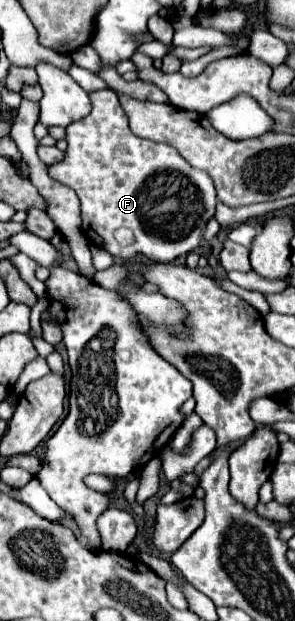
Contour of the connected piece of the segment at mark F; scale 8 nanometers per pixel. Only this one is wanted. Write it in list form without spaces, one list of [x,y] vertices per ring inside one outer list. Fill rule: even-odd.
[[[112,89],[94,91],[94,93],[90,93],[90,99],[92,99],[92,111],[90,111],[90,115],[86,115],[82,121],[76,121],[76,123],[72,123],[72,125],[66,127],[68,149],[66,149],[64,159],[58,161],[58,163],[54,163],[54,165],[48,165],[48,175],[50,175],[54,181],[58,181],[58,183],[62,183],[62,185],[66,185],[66,187],[70,187],[70,189],[76,191],[76,195],[78,195],[78,199],[80,199],[82,231],[84,231],[86,239],[88,239],[92,245],[98,245],[98,247],[106,249],[112,257],[124,259],[124,261],[132,261],[132,259],[136,259],[138,255],[144,255],[146,261],[150,261],[150,263],[170,263],[170,261],[174,261],[174,259],[180,257],[180,255],[188,255],[190,251],[194,251],[194,249],[200,245],[200,239],[202,239],[202,231],[204,231],[204,227],[206,227],[206,221],[208,221],[210,217],[214,217],[216,191],[214,191],[212,179],[210,179],[204,171],[194,169],[192,165],[188,165],[188,163],[180,157],[180,153],[178,153],[174,147],[164,145],[164,143],[154,143],[154,141],[150,141],[150,139],[140,139],[140,137],[136,137],[136,135],[130,131],[128,117],[126,117],[126,113],[124,113],[124,109],[122,109],[122,105],[120,105],[120,99],[118,99],[118,93],[116,93],[116,91],[112,91]],[[196,219],[200,219],[200,239],[196,239]]]

